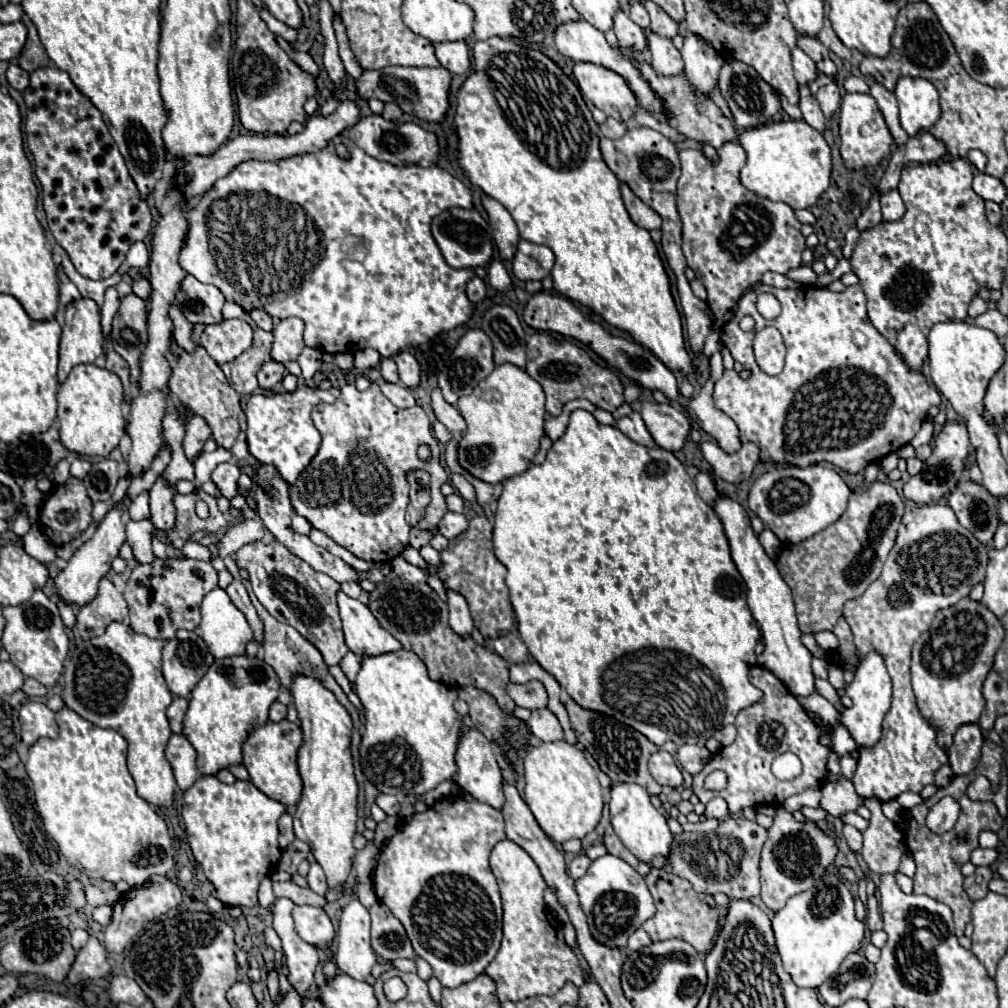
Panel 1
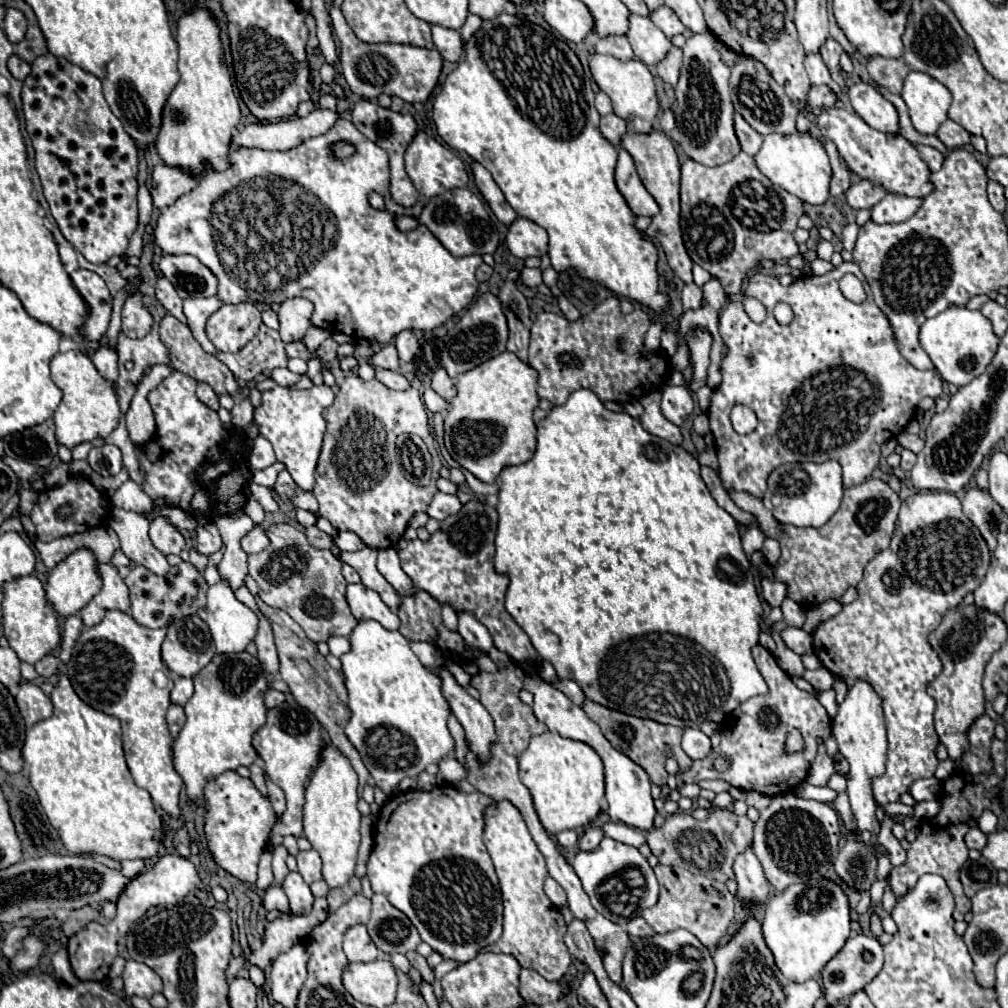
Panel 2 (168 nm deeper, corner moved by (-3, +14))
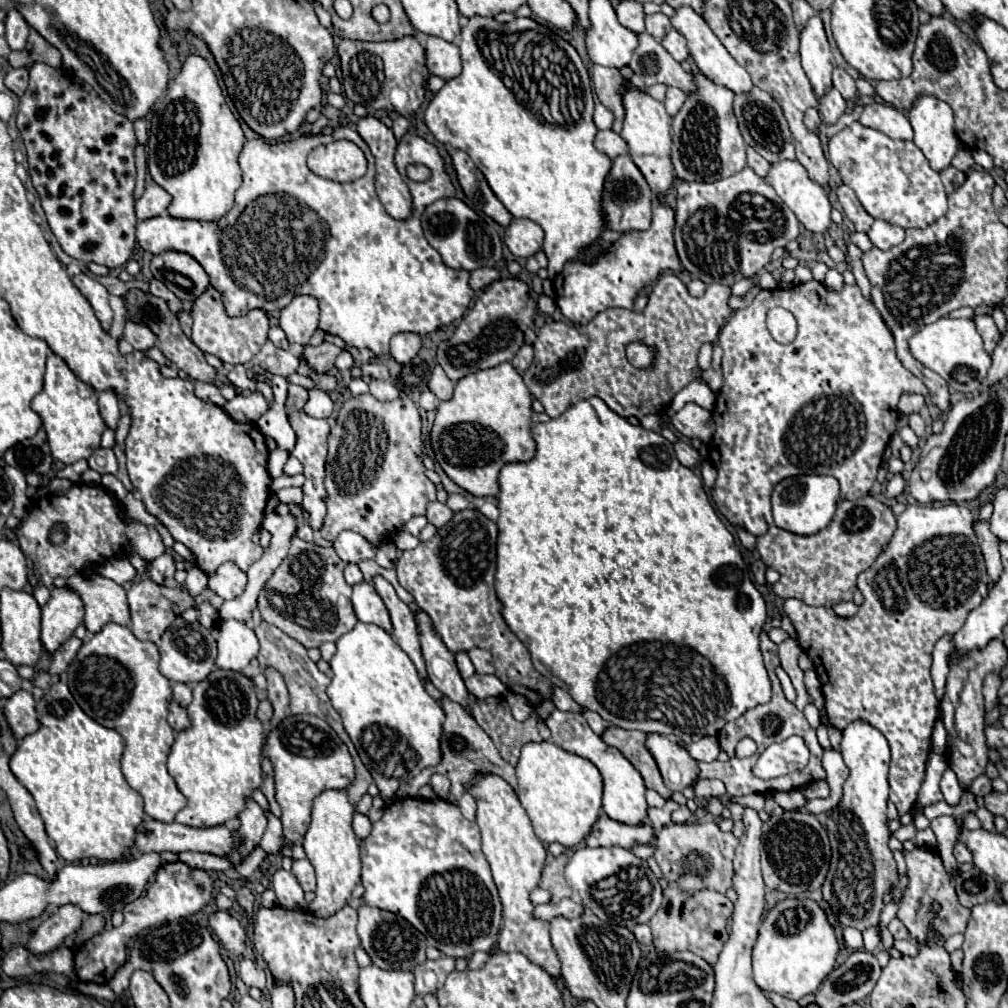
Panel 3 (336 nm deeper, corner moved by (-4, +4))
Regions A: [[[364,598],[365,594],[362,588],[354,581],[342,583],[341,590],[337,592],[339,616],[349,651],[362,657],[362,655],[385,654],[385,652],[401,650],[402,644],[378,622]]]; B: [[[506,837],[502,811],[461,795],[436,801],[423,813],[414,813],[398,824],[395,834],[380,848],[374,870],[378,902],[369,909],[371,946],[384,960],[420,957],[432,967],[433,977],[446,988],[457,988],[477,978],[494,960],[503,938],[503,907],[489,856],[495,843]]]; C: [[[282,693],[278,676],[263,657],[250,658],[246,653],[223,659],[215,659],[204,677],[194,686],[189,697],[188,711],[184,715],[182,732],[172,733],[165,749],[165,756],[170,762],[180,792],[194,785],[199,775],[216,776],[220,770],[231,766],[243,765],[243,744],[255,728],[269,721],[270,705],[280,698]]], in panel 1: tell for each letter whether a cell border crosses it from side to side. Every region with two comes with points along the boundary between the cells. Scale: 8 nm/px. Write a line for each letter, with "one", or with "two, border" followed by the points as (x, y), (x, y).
A: two, border (341, 588), (343, 593), (363, 600)
B: two, border (378, 901), (383, 903), (401, 923), (411, 948), (417, 956)
C: two, border (181, 732), (195, 751), (195, 763), (199, 774)

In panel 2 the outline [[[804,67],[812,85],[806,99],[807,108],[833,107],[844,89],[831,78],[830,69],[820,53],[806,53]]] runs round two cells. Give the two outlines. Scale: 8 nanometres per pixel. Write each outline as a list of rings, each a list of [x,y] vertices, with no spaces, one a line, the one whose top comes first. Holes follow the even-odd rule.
[[[806,53],[804,67],[811,85],[817,87],[826,86],[837,95],[843,94],[844,89],[831,78],[830,69],[826,66],[820,53]]]
[[[812,85],[808,92],[808,99],[806,99],[807,108],[833,107],[838,96],[835,92],[830,91],[829,87]]]

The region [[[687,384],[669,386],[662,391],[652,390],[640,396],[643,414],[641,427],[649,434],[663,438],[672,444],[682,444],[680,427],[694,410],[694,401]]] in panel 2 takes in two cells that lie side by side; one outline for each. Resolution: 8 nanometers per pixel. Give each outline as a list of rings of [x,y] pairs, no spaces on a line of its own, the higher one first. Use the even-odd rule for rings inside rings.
[[[687,384],[683,386],[669,386],[662,389],[660,410],[665,419],[681,427],[694,410],[694,401]]]
[[[652,390],[640,396],[639,402],[643,406],[643,414],[639,418],[641,427],[649,434],[663,438],[672,444],[682,444],[682,433],[680,427],[665,419],[660,410],[662,391]]]

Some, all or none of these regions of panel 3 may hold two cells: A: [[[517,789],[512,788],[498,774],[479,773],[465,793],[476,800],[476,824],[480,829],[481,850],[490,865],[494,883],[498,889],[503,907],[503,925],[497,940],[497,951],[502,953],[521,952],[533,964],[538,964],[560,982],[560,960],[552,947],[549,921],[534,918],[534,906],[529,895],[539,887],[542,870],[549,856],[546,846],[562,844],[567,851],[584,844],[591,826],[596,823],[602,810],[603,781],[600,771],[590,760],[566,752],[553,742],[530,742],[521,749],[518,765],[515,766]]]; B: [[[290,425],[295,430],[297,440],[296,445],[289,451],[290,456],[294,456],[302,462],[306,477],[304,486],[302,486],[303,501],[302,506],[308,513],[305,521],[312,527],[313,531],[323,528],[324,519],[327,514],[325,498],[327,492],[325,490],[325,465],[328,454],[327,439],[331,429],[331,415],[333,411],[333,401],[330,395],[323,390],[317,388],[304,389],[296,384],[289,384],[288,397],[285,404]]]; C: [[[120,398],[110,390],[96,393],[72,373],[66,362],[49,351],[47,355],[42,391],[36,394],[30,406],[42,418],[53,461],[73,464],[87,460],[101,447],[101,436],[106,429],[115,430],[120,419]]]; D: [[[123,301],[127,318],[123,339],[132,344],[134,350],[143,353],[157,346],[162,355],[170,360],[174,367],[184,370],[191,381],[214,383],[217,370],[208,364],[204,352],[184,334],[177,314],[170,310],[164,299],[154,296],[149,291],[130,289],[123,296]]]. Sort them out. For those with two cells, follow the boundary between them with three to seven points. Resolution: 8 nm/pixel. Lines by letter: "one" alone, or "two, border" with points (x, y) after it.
A: two, border (516, 789), (517, 797), (531, 824), (533, 833), (545, 846)
B: two, border (307, 389), (307, 398), (302, 410), (312, 417), (328, 418), (330, 420)
C: two, border (98, 393), (96, 400), (97, 408), (107, 428)
D: two, border (127, 320), (145, 325), (155, 335), (157, 345)

